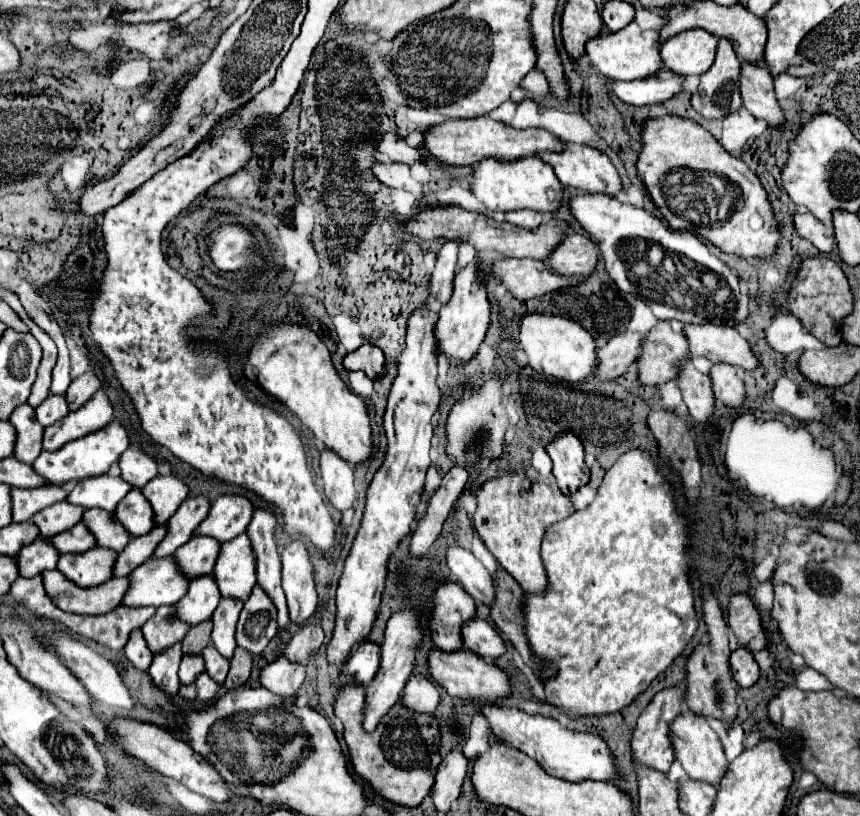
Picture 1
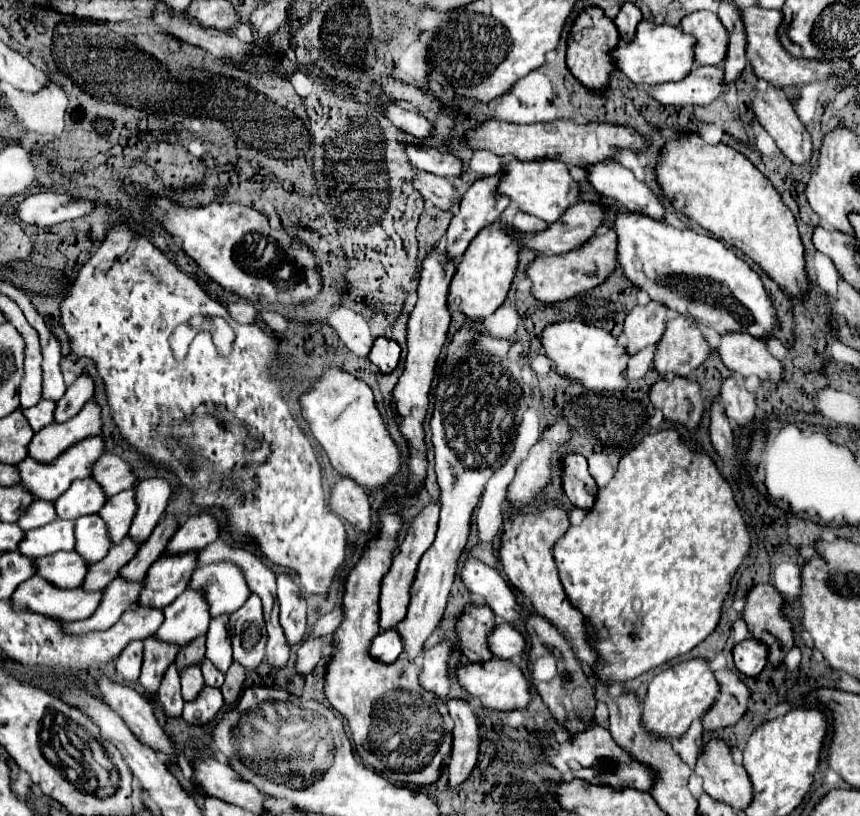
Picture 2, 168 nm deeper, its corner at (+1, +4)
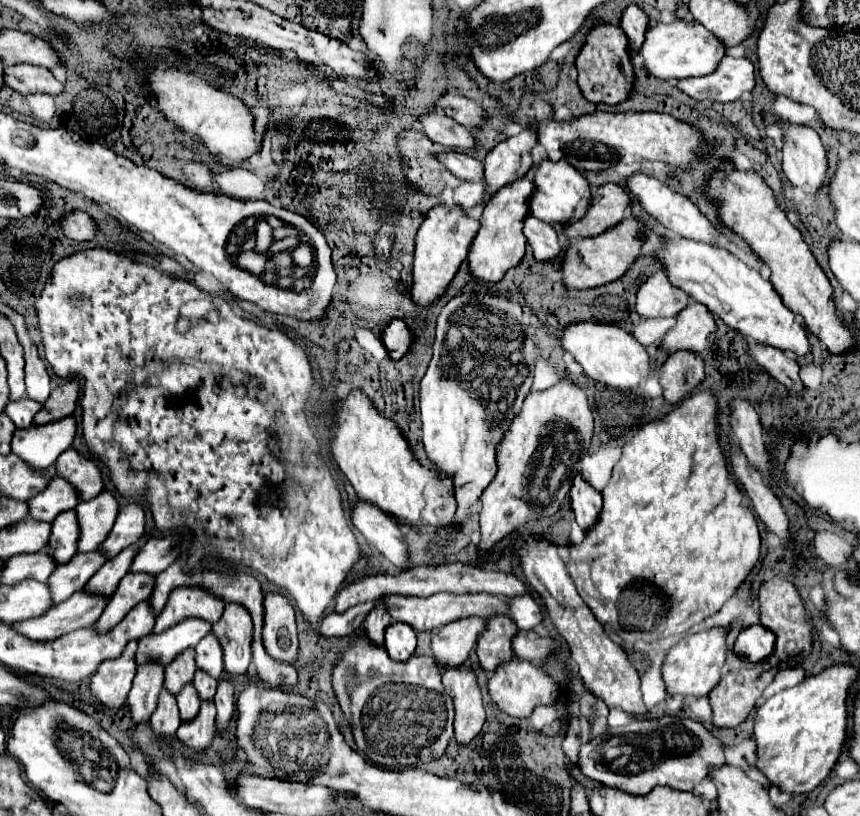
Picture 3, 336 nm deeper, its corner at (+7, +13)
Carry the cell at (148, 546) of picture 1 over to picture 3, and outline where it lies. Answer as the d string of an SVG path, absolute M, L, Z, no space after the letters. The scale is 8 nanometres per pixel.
M87 552L87 554L75 554L65 564L59 564L53 574L49 576L49 592L51 592L51 602L59 604L65 602L71 594L81 590L85 582L101 568L105 562L101 562L101 554Z

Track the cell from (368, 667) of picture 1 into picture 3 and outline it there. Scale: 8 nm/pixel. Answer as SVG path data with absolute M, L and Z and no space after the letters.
M391 624L385 632L385 650L395 662L407 662L415 652L417 636L409 624Z

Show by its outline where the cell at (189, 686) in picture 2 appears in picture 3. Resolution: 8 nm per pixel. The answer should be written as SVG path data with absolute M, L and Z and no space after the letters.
M185 686L185 690L181 690L181 694L177 696L177 704L179 704L179 714L183 722L193 720L199 714L199 706L201 706L201 698L197 694L197 690L193 690L193 686Z

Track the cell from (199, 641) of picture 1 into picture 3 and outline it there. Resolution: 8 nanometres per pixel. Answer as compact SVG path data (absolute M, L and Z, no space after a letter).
M185 650L181 658L175 658L167 668L165 668L165 682L163 688L177 696L187 682L193 680L195 666L193 666L193 650Z

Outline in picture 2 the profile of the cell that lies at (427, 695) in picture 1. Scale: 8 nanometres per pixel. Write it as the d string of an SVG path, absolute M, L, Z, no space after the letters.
M441 641L433 647L429 647L423 653L423 667L419 673L419 685L423 685L425 691L439 695L445 699L449 691L449 679L447 679L447 659L453 649L453 643Z

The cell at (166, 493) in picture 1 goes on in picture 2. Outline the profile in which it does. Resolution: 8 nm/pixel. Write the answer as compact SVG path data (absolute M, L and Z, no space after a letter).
M161 477L143 479L137 485L135 489L137 515L129 529L131 539L135 539L137 543L143 543L151 535L157 521L165 513L171 495L173 495L173 487L169 485L167 479L161 479Z

